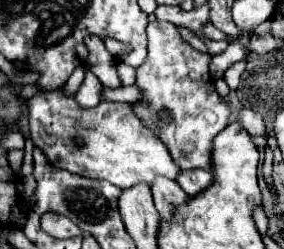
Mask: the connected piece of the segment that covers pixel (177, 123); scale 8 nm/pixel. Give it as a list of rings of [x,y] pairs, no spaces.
[[[148,24],[148,56],[144,64],[138,66],[136,76],[136,86],[144,96],[140,102],[132,104],[132,110],[144,126],[154,130],[182,170],[210,170],[212,138],[228,124],[230,118],[226,102],[214,90],[208,64],[210,54],[198,52],[184,42],[174,24]]]

